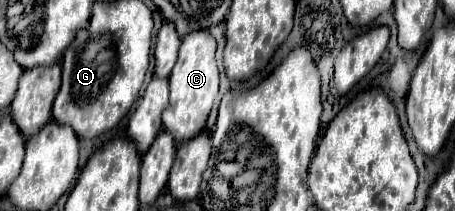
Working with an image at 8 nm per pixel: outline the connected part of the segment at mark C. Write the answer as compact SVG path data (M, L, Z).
M191 31L181 39L179 59L171 71L169 83L169 105L163 111L163 129L173 135L177 143L191 139L197 131L205 129L207 115L213 107L217 89L219 89L219 71L215 65L217 41L209 31Z

